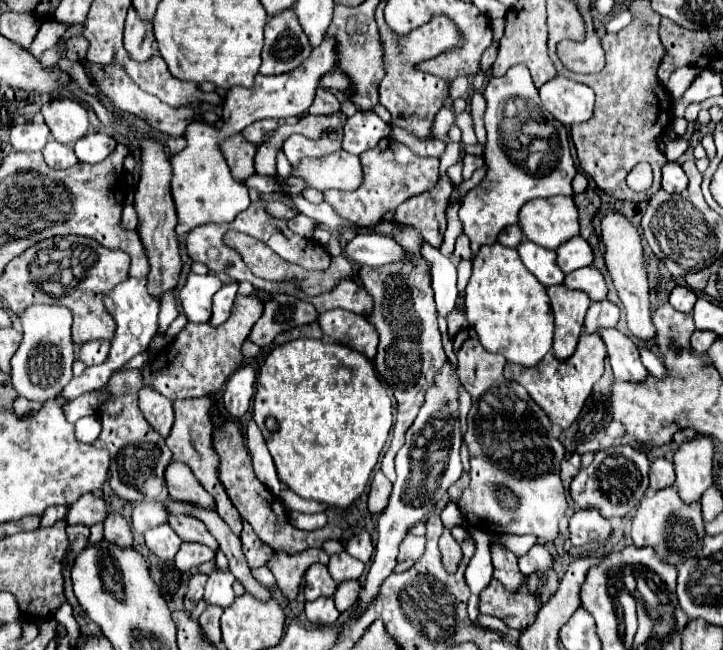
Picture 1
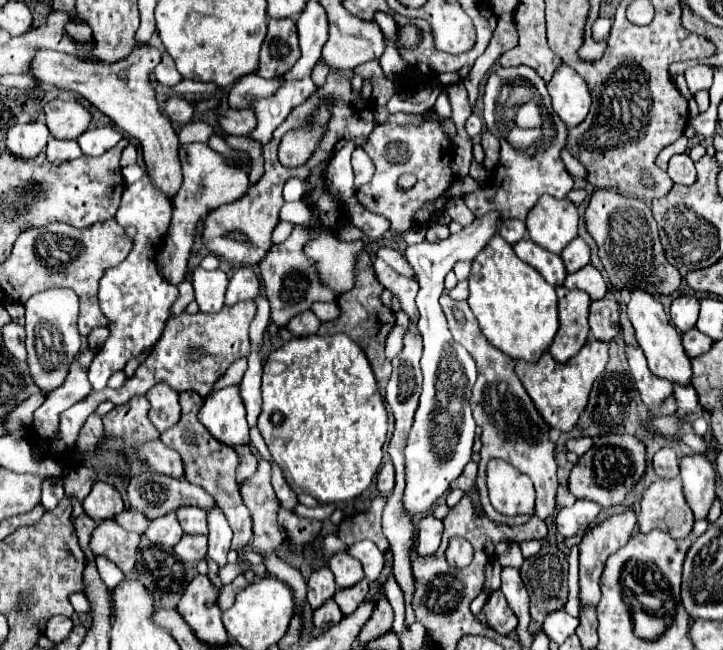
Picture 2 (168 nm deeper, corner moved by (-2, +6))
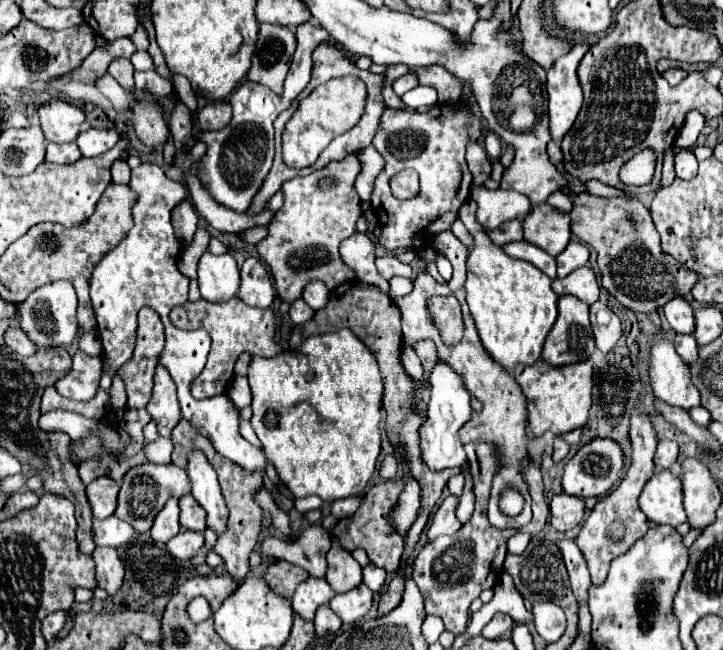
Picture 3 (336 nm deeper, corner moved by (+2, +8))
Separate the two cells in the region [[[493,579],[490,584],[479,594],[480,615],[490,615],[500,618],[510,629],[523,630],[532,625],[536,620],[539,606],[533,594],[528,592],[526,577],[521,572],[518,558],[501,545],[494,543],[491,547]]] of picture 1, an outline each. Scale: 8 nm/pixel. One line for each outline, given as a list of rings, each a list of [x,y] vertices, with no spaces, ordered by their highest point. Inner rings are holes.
[[[494,543],[491,559],[494,565],[493,579],[498,580],[508,592],[519,592],[520,587],[526,584],[526,577],[519,568],[517,556],[506,550],[501,543]]]
[[[496,579],[479,594],[480,615],[500,618],[510,629],[523,630],[536,620],[539,606],[533,594],[528,592],[526,584],[519,592],[511,593]]]

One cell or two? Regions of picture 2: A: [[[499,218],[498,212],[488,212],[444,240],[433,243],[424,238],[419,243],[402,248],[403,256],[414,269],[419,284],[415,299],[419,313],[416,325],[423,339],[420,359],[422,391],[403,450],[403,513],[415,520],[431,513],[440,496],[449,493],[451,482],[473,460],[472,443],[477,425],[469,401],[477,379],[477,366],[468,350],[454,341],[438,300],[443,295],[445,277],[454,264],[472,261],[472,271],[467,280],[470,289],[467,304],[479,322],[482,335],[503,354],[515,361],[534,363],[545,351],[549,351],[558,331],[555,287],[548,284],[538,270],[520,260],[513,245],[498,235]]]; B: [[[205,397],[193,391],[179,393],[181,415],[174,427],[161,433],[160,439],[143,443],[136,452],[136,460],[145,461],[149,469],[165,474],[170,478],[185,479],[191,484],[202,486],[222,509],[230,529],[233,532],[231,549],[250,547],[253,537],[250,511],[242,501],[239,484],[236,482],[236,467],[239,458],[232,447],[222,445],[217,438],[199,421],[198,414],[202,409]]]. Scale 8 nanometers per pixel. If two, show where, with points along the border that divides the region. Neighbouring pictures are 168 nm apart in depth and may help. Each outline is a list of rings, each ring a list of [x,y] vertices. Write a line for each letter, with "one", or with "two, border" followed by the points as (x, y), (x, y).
A: two, border (497, 233), (483, 246), (473, 258), (473, 261)
B: two, border (160, 439), (181, 458), (185, 478)

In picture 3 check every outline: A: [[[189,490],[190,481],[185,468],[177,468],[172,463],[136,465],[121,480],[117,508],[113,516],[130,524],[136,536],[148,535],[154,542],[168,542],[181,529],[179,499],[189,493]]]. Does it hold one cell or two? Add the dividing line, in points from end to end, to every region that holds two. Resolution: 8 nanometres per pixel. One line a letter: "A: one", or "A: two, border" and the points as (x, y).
A: two, border (178, 499), (175, 496), (171, 496), (163, 504), (152, 520), (147, 534)

